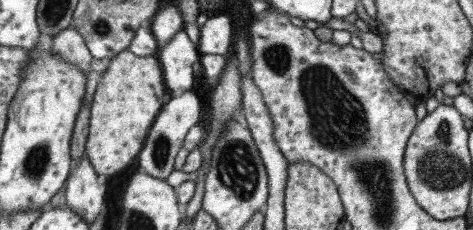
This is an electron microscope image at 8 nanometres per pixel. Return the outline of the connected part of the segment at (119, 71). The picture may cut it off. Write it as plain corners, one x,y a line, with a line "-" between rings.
129,49
110,61
94,93
91,134
86,146
87,157
98,174
111,177
111,174
120,173
140,155
147,134
164,106
165,86
161,69
158,55
137,56

